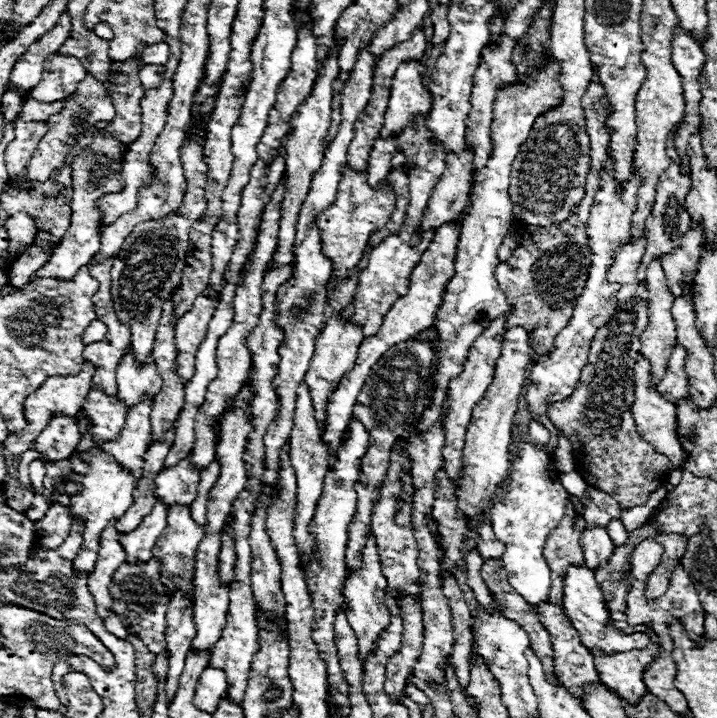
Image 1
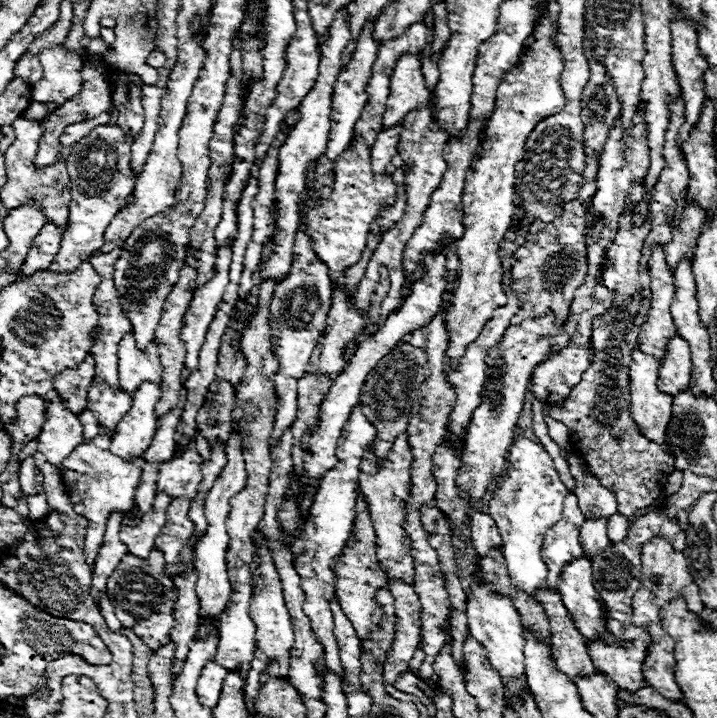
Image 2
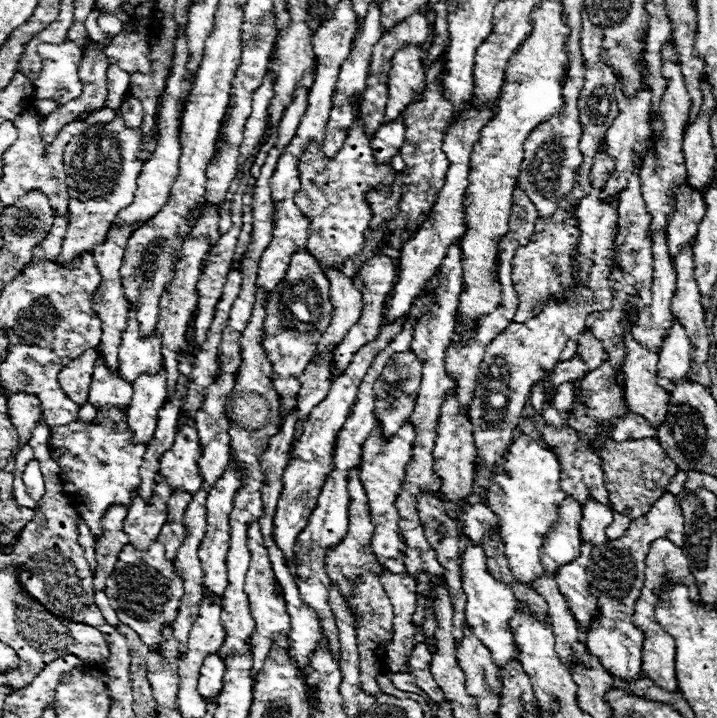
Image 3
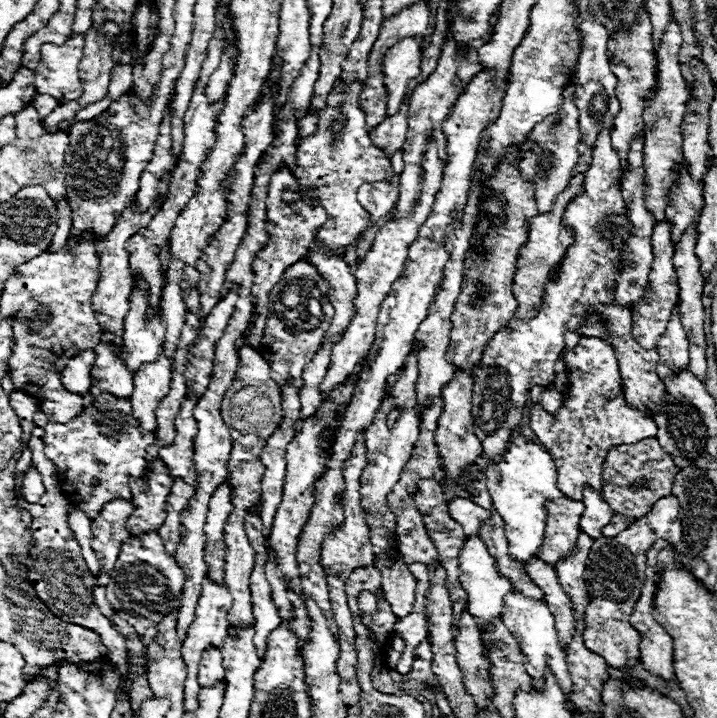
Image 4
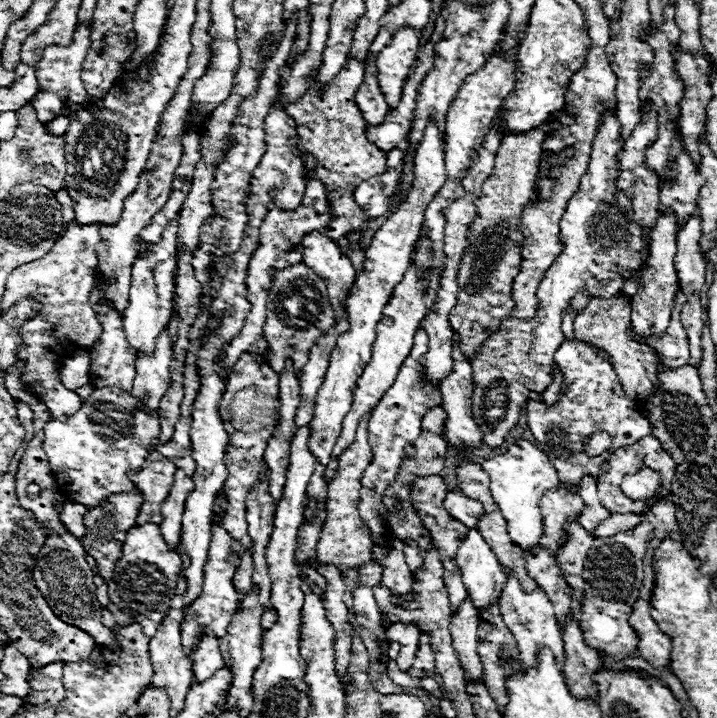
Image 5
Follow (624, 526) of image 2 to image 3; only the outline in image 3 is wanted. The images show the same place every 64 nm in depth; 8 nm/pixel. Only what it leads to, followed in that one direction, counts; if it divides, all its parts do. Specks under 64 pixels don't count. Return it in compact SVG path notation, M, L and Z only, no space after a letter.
M614 512L614 520L612 520L612 524L606 528L606 536L610 538L610 540L616 540L616 538L620 538L624 532L626 532L626 528L630 526L630 518L628 516L622 516L622 514L618 514L618 512Z

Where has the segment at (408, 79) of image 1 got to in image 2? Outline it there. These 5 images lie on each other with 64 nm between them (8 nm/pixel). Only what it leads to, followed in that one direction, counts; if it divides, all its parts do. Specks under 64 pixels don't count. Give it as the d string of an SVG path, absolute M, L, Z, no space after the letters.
M418 54L400 56L390 80L392 92L388 98L388 108L384 112L384 128L398 126L410 110L426 106L432 96L424 84Z

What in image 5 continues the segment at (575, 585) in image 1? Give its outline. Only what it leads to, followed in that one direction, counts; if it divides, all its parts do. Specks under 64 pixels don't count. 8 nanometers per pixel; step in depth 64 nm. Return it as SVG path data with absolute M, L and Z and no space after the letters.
M578 518L568 520L564 530L570 534L570 538L568 538L568 542L562 544L562 548L558 552L558 564L560 564L560 570L564 572L564 580L568 582L568 586L574 588L574 592L572 592L574 600L580 600L584 594L582 568L584 568L588 550L594 542L594 536L580 526Z

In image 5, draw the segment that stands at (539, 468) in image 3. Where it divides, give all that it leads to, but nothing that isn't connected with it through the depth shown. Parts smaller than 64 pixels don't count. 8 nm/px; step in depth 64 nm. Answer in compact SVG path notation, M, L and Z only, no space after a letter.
M516 440L504 452L490 454L480 464L490 476L490 492L502 516L508 520L508 534L512 542L518 544L520 550L536 546L542 536L542 514L538 502L546 490L558 486L558 472L550 458L528 440Z

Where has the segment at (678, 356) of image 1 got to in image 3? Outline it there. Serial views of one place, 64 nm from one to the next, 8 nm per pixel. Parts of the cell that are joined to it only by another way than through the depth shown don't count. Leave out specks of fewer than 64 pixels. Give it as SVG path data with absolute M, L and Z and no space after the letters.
M676 318L672 320L672 328L660 346L658 356L658 384L670 392L674 382L686 378L690 370L690 342Z

